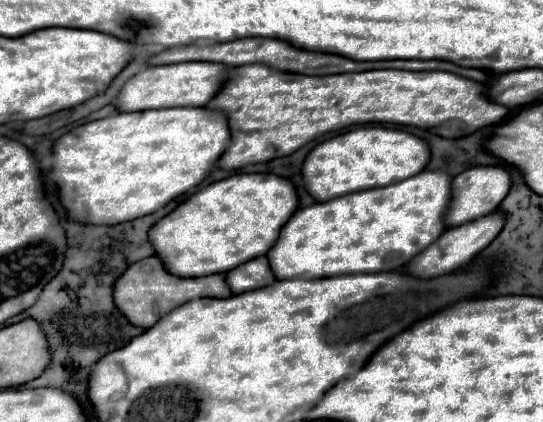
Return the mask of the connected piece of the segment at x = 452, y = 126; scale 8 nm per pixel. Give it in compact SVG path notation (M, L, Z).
M248 64L232 70L226 86L208 104L208 108L224 110L230 118L232 146L220 158L218 168L238 170L248 164L268 162L280 156L290 156L308 142L320 138L326 132L342 130L354 124L404 124L430 130L444 138L462 138L474 134L480 128L500 124L508 116L508 108L492 102L486 96L486 86L470 78L452 72L408 72L408 70L370 70L330 76L304 76L294 72L282 72L266 64Z

